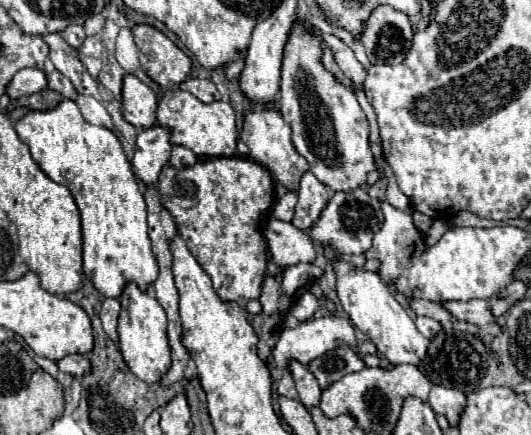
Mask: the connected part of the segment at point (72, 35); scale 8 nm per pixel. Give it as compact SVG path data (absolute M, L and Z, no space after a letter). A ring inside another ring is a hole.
M69 25L61 35L71 47L79 47L85 41L85 29L81 25Z

